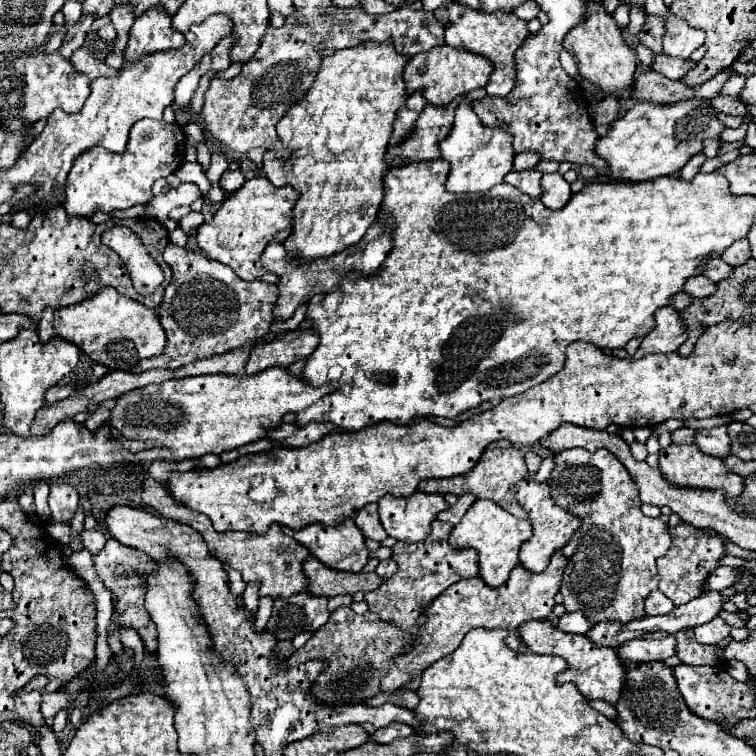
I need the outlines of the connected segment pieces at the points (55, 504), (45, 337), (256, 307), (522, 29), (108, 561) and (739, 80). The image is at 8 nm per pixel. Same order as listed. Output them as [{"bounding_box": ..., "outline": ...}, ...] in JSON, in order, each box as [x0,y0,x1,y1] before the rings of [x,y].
[{"bounding_box":[48,483,78,523],"outline":[[[56,483],[50,487],[50,497],[48,497],[50,509],[52,509],[52,519],[58,523],[70,523],[76,509],[78,509],[78,493],[72,485],[66,483]]]},{"bounding_box":[40,309,54,343],"outline":[[[46,309],[44,311],[44,315],[42,315],[42,319],[40,319],[40,341],[42,343],[48,343],[48,341],[52,341],[52,335],[54,335],[54,331],[52,331],[52,309]]]},{"bounding_box":[132,245,274,371],"outline":[[[168,245],[164,261],[172,269],[172,281],[166,287],[158,309],[160,323],[166,331],[166,349],[160,357],[142,359],[132,371],[148,369],[178,369],[196,359],[224,355],[246,343],[266,335],[270,329],[270,301],[274,301],[274,285],[262,281],[242,281],[226,265],[202,257],[202,253],[188,247]]]},{"bounding_box":[444,3,528,97],"outline":[[[454,3],[448,5],[448,23],[444,25],[446,31],[446,45],[456,47],[456,49],[464,49],[476,55],[482,55],[486,59],[492,61],[494,71],[492,71],[492,79],[488,81],[488,85],[484,87],[488,95],[494,97],[506,97],[512,89],[512,77],[514,77],[514,51],[524,43],[524,39],[528,37],[528,25],[524,19],[518,19],[514,13],[502,13],[502,11],[494,11],[490,15],[470,9],[466,5]]]},{"bounding_box":[94,539,158,653],"outline":[[[108,539],[104,549],[94,555],[94,569],[104,583],[104,587],[112,593],[114,601],[114,613],[112,613],[112,623],[108,627],[108,645],[114,653],[120,653],[120,629],[122,627],[132,627],[144,645],[150,645],[150,653],[156,653],[158,649],[158,633],[156,625],[150,617],[150,613],[144,607],[144,595],[146,595],[146,577],[148,573],[152,575],[156,569],[156,561],[150,559],[150,555],[142,553],[142,549],[134,549],[128,545],[122,545],[114,539]]]},{"bounding_box":[719,73,746,95],"outline":[[[732,73],[728,81],[724,84],[719,95],[740,95],[745,85],[746,77],[738,73]]]}]

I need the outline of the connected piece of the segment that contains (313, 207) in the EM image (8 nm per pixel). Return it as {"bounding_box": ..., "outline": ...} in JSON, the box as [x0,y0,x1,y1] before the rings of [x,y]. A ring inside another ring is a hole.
{"bounding_box":[264,41,408,265],"outline":[[[368,41],[350,49],[340,49],[322,59],[310,93],[306,93],[306,97],[286,115],[284,121],[288,129],[280,137],[282,145],[288,149],[288,157],[278,159],[272,151],[268,151],[264,155],[264,175],[272,185],[290,185],[298,193],[298,201],[292,209],[292,231],[284,241],[288,263],[304,265],[340,253],[346,247],[356,245],[374,223],[382,201],[386,141],[390,139],[396,111],[406,103],[406,87],[402,81],[406,61],[408,59],[394,49],[392,41]]]}

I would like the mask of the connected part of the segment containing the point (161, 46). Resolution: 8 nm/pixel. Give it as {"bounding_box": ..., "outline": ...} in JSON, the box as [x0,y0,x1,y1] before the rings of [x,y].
{"bounding_box":[124,9,185,67],"outline":[[[150,9],[138,17],[130,29],[130,39],[124,49],[124,67],[140,61],[142,55],[177,49],[185,42],[179,31],[172,29],[172,17],[162,9]]]}

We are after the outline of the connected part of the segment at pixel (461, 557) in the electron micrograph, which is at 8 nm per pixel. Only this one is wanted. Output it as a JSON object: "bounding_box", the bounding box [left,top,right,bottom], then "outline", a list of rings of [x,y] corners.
{"bounding_box":[364,521,478,631],"outline":[[[434,521],[426,541],[414,545],[398,541],[392,547],[392,559],[398,563],[398,571],[390,579],[386,579],[382,587],[364,595],[364,601],[370,605],[372,613],[376,613],[382,621],[402,631],[410,631],[416,627],[424,605],[428,605],[436,595],[440,595],[446,587],[454,585],[460,579],[470,579],[478,575],[478,553],[474,553],[474,549],[462,549],[462,551],[450,549],[448,545],[450,531],[452,531],[450,525]]]}

